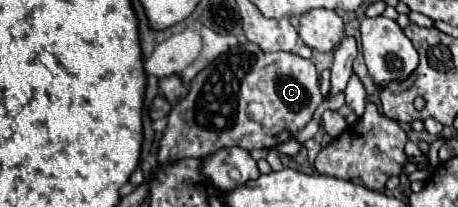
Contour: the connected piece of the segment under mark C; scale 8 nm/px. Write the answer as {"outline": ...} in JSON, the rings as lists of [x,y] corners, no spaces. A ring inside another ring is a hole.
{"outline":[[[254,43],[236,45],[226,51],[218,59],[214,59],[208,67],[204,67],[188,85],[188,95],[180,99],[170,115],[168,129],[160,141],[158,163],[170,163],[182,157],[208,157],[226,147],[242,147],[242,149],[270,149],[288,139],[292,139],[314,115],[316,107],[324,101],[318,83],[318,71],[310,59],[302,59],[300,55],[288,51],[262,53],[262,49]],[[246,105],[260,105],[262,117],[254,119],[248,115]]]}

